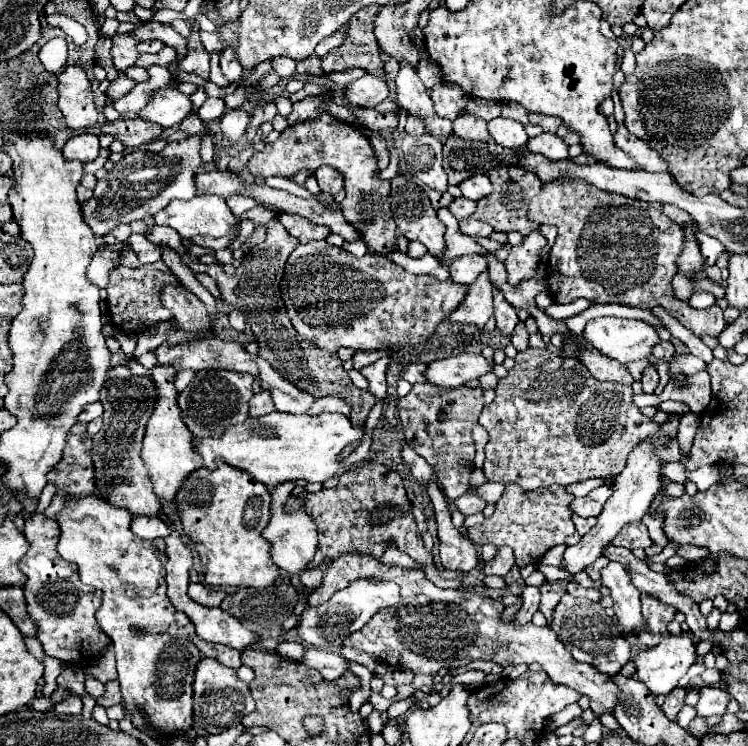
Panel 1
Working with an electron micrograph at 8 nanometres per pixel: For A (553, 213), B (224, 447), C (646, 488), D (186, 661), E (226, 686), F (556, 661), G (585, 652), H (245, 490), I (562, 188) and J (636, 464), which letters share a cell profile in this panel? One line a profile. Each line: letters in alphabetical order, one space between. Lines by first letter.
A I
B
C J
D
E
F
G
H

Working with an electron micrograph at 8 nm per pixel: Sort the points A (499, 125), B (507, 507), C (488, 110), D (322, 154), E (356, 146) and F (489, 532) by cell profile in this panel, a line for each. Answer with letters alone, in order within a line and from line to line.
A
B F
C
D E

